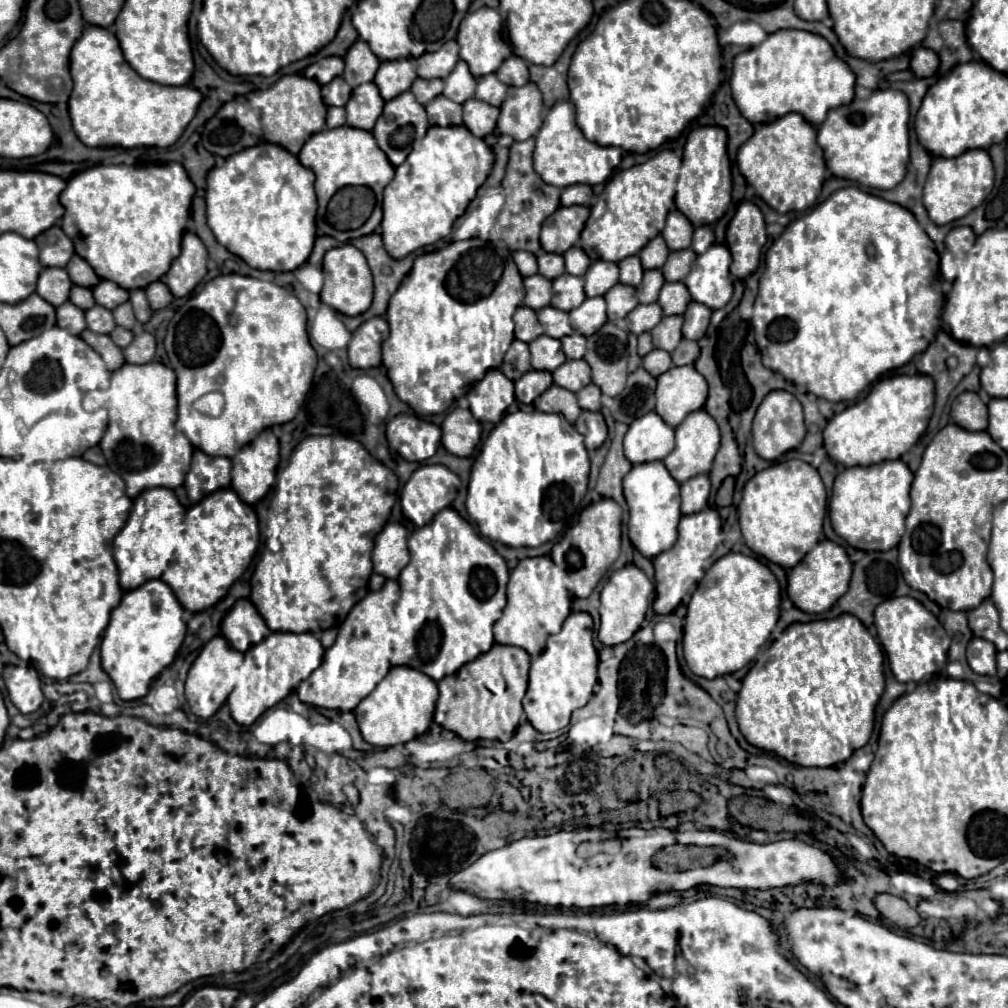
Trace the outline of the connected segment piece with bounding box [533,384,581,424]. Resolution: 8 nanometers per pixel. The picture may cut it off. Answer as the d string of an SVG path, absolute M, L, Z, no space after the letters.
M551 386L547 392L543 392L543 396L539 396L533 402L535 410L539 412L555 412L555 414L563 414L565 420L569 424L575 424L577 416L581 414L581 408L577 404L577 398L573 392L559 388L559 386Z

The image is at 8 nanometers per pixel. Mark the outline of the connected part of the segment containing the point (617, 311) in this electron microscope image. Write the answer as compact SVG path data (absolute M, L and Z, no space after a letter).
M615 284L603 298L607 302L607 318L611 322L625 318L627 312L631 312L631 308L635 308L639 304L635 288L627 286L627 284Z

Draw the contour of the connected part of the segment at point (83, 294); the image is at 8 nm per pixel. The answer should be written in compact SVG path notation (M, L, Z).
M73 286L69 300L71 300L77 308L81 308L81 310L89 310L89 308L95 306L95 298L93 298L91 290L89 290L89 288L83 288L83 286Z

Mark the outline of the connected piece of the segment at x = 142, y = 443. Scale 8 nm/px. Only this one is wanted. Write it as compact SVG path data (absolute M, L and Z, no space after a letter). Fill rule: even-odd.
M159 362L143 364L143 366L133 366L125 364L111 376L111 386L109 386L109 426L105 430L105 436L101 438L99 446L107 458L107 466L119 474L125 484L127 484L127 496L135 498L139 492L147 488L177 488L183 484L189 466L191 466L191 456L193 456L193 446L175 428L175 416L177 416L177 392L175 392L175 372Z

